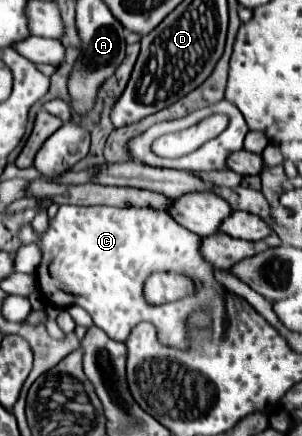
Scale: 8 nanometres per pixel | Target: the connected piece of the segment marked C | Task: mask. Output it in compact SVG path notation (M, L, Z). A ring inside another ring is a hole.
M63 204L59 206L59 212L55 218L49 220L49 228L43 234L37 234L31 224L23 224L19 228L19 240L21 244L37 244L41 250L41 264L37 268L37 285L47 304L57 308L67 306L81 306L85 308L95 326L99 326L111 340L125 342L131 334L131 330L137 326L137 322L151 322L157 328L157 338L163 346L175 348L175 350L189 350L191 348L191 336L189 336L189 316L193 312L207 312L207 316L213 320L215 326L221 330L229 326L229 310L227 310L227 298L235 296L229 292L217 278L215 270L207 260L203 260L201 254L201 238L193 234L191 230L179 226L167 212L159 210L147 210L147 208L113 208L113 206L75 206L75 204ZM167 270L167 272L183 272L193 278L203 280L203 290L197 292L193 298L187 296L179 302L163 304L157 308L151 308L143 300L143 282L151 272Z

